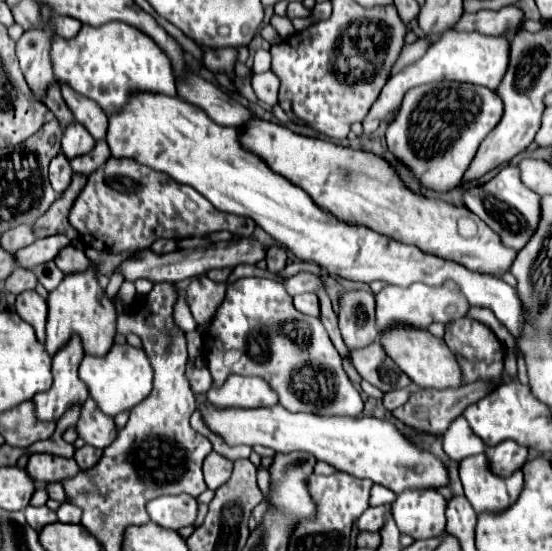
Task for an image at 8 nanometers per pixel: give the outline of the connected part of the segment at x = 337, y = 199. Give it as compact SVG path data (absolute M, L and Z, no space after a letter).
M259 118L243 128L241 144L261 156L273 172L303 188L321 208L345 222L363 224L375 232L391 236L393 240L413 244L427 254L463 264L473 272L501 276L511 270L515 250L501 244L499 234L479 220L479 216L465 206L415 194L405 186L399 172L377 154L339 146L321 138L301 136L285 126Z

